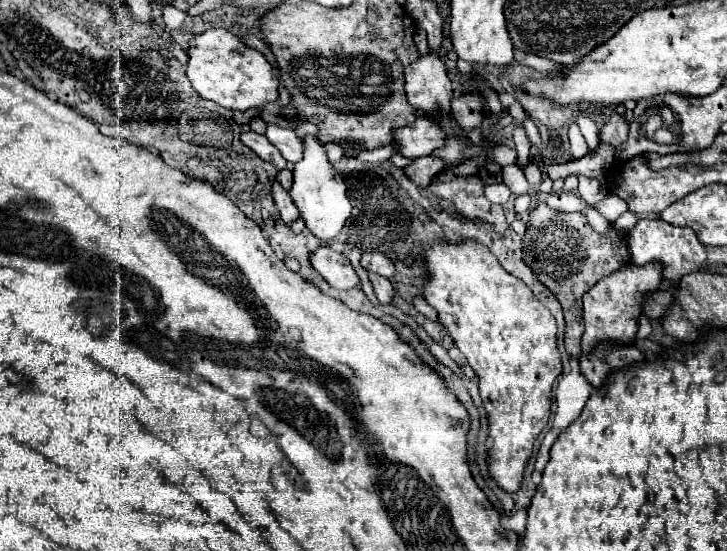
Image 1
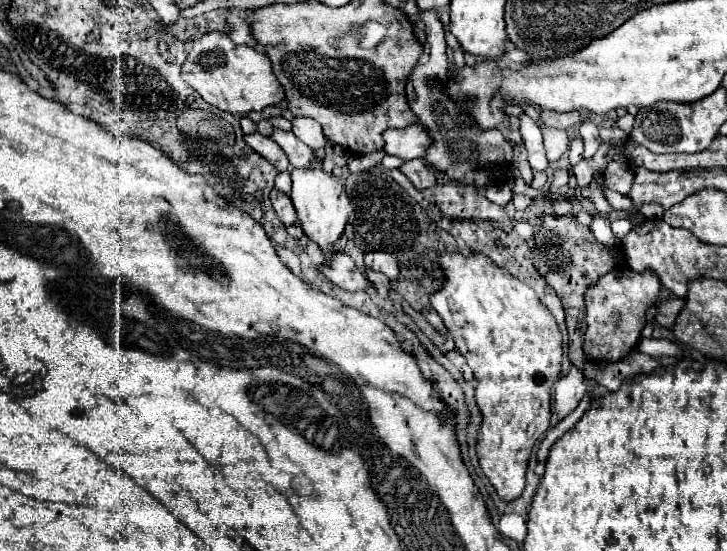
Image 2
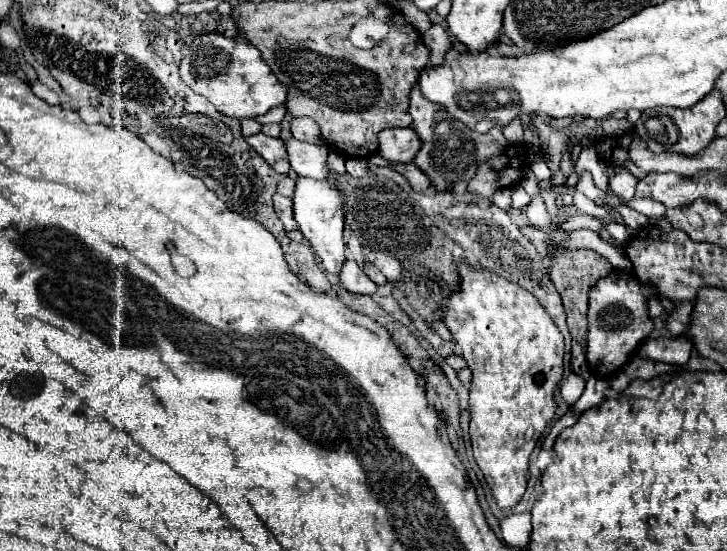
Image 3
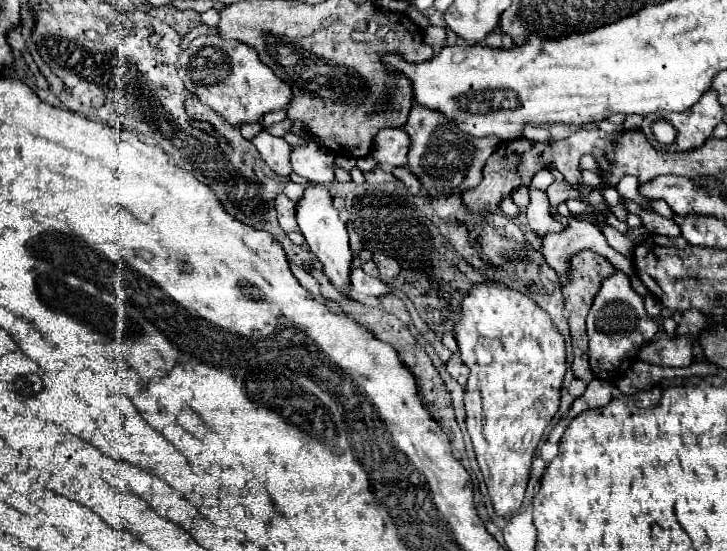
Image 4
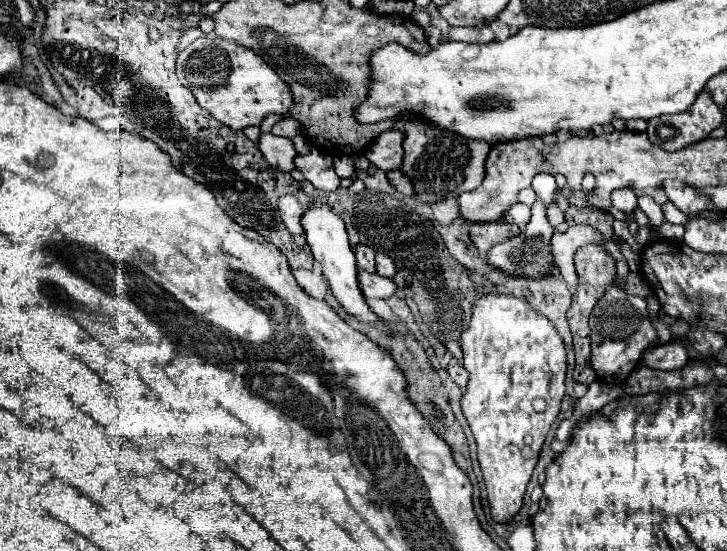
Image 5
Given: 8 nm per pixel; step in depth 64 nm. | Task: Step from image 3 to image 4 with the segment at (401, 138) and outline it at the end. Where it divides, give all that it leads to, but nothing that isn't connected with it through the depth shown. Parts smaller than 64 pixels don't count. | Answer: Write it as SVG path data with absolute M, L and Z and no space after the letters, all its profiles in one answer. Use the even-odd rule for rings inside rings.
M402 128L396 130L382 130L374 140L374 150L370 156L386 170L396 166L406 166L410 138Z

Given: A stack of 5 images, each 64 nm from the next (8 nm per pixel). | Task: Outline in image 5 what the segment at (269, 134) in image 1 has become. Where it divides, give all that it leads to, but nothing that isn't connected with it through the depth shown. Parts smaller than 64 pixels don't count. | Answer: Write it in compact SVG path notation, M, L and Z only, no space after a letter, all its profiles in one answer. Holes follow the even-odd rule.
M312 148L310 154L298 156L296 158L296 168L304 174L304 178L320 192L320 194L330 194L340 190L340 178L336 176L332 168L332 156Z

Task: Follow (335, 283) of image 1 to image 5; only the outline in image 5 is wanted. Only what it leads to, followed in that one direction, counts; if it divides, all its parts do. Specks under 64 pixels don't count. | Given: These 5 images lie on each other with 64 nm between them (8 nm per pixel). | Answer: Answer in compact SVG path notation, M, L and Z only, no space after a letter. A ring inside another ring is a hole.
M358 270L358 280L366 298L390 298L398 290L392 278L382 278L378 274L368 274L362 270Z

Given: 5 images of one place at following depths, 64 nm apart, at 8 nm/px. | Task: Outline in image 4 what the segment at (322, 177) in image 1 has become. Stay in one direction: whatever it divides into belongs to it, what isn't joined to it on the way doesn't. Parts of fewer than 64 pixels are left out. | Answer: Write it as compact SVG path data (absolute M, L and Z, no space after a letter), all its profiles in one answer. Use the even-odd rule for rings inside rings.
M308 184L302 200L298 202L298 226L300 226L300 232L304 234L310 250L322 262L322 272L326 274L326 278L336 286L336 290L340 290L346 296L348 286L350 286L350 266L352 266L354 256L352 256L352 250L348 244L346 224L340 220L338 210L332 204L330 190L326 186Z

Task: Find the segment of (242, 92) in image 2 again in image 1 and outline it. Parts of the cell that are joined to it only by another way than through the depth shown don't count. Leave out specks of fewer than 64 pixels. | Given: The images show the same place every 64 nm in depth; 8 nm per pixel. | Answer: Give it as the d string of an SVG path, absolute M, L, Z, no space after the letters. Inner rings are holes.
M224 28L206 30L188 42L188 66L186 76L194 90L204 98L212 100L228 110L260 108L266 102L278 100L280 80L274 74L272 64L258 50L247 47L238 36Z

